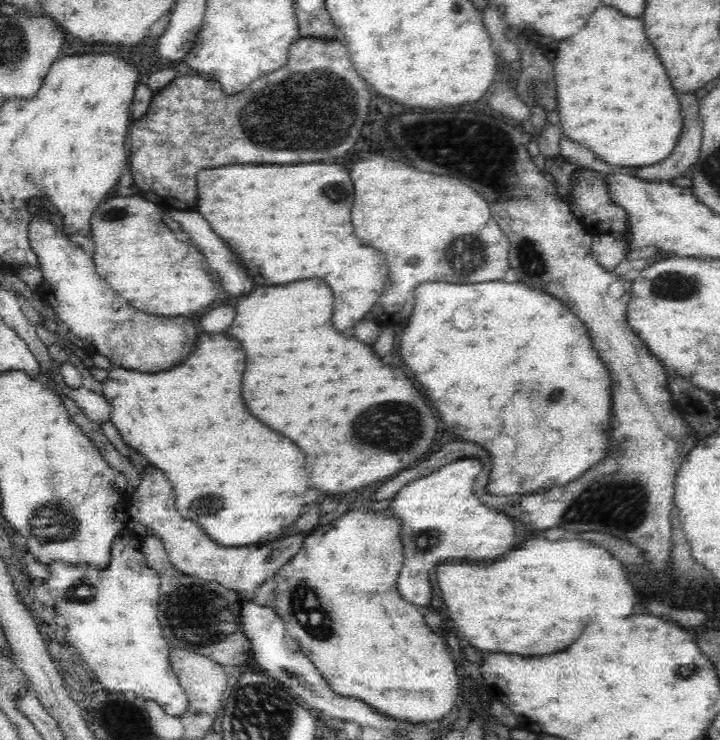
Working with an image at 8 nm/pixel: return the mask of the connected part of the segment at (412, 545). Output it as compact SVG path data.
M460 458L446 464L438 472L414 480L400 490L388 513L400 520L400 538L403 546L404 568L400 572L398 590L406 602L426 606L432 602L430 570L448 558L496 558L510 550L514 540L512 524L506 516L490 510L474 496L474 484L482 470L476 458Z

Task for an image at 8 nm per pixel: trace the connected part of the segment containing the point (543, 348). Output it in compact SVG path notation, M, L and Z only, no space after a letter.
M426 282L416 288L416 306L414 314L410 316L410 324L404 330L400 354L404 362L414 372L414 378L422 384L424 392L428 394L432 406L440 412L446 426L478 444L482 444L494 456L494 468L490 474L488 492L494 496L508 496L508 494L538 494L556 488L558 484L570 484L576 480L574 476L588 472L606 456L606 448L610 448L610 412L612 405L612 378L600 355L594 349L592 340L586 332L586 325L578 316L570 314L570 308L562 304L556 296L546 292L526 288L522 282L482 282L482 284L448 284L448 282Z

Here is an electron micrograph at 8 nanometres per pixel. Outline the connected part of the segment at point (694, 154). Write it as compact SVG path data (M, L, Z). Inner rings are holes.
M686 92L680 98L682 116L684 116L684 132L680 136L680 142L676 150L662 162L651 167L640 167L636 177L648 181L668 181L669 178L682 176L684 170L696 162L700 148L700 116L698 116L698 98L692 92Z

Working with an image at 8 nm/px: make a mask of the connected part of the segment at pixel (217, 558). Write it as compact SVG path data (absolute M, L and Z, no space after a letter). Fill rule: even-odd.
M154 466L143 468L141 481L133 494L131 506L128 507L128 517L130 527L143 526L148 529L149 533L160 537L171 563L179 572L220 582L223 588L236 591L241 600L253 599L254 589L262 585L266 578L274 575L282 564L287 564L287 560L294 554L298 554L306 540L304 534L296 534L296 536L286 538L284 544L266 542L266 546L254 544L248 547L222 547L208 538L202 527L178 513L172 484L168 482L166 474Z

